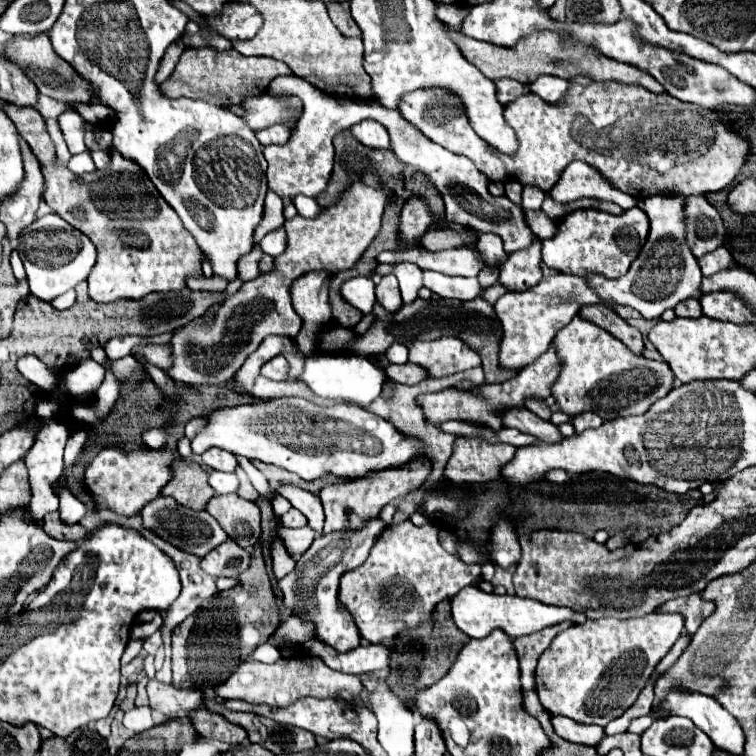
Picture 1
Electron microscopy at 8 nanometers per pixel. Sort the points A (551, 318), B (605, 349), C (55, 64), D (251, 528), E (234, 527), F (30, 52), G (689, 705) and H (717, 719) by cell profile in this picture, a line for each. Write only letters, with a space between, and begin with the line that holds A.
A
B
C F
D E
G H

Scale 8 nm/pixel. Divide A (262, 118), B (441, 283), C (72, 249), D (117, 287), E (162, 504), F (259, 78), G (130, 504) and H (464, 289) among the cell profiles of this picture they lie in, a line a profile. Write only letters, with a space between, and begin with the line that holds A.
A
B H
C
D
E
F
G

